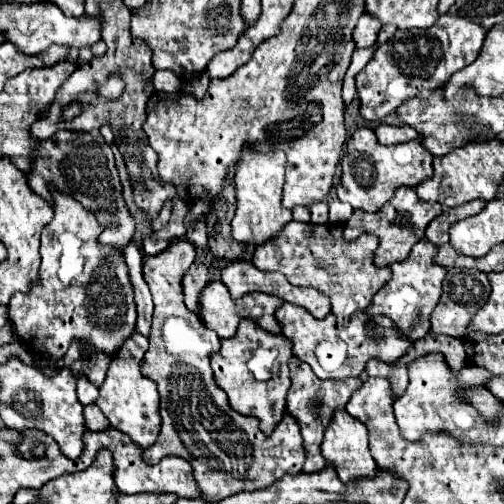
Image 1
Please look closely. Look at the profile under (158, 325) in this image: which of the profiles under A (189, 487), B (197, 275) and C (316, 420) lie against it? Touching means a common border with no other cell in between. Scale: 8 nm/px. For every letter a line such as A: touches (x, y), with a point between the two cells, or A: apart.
A: touches (191, 467)
B: touches (182, 290)
C: touches (301, 438)

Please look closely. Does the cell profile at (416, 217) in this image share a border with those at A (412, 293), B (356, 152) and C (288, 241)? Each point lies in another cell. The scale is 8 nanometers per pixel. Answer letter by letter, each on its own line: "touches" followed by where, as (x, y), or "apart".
A: touches (409, 252)
B: touches (385, 202)
C: touches (376, 249)

